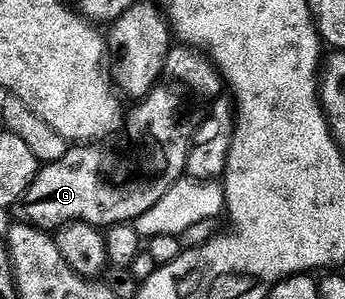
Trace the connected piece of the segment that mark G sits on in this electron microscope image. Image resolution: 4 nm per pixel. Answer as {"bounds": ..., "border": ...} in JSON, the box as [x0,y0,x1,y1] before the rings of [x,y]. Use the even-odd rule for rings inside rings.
{"bounds":[20,86,199,230],"border":[[[156,86],[145,100],[135,103],[130,112],[130,144],[142,148],[146,156],[154,152],[142,164],[142,173],[129,184],[126,180],[114,181],[114,164],[108,157],[98,160],[97,147],[74,146],[56,162],[45,165],[39,171],[32,186],[24,194],[20,211],[25,223],[43,230],[57,230],[66,224],[93,224],[105,230],[112,224],[128,224],[152,210],[177,180],[186,176],[186,163],[194,135],[198,133],[199,121],[191,124],[182,120],[187,110],[179,110],[181,95],[172,94],[163,86]]]}

